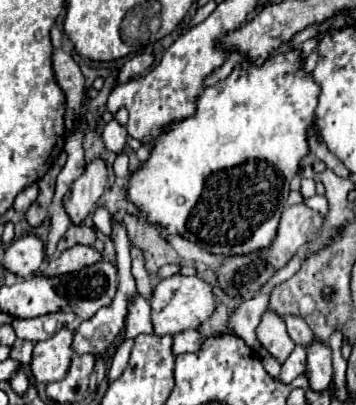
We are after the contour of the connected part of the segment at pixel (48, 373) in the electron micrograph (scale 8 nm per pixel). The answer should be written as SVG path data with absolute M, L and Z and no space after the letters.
M62 328L56 332L52 338L38 342L34 346L32 354L32 374L36 376L38 382L52 382L52 380L62 380L72 364L74 358L74 330Z

